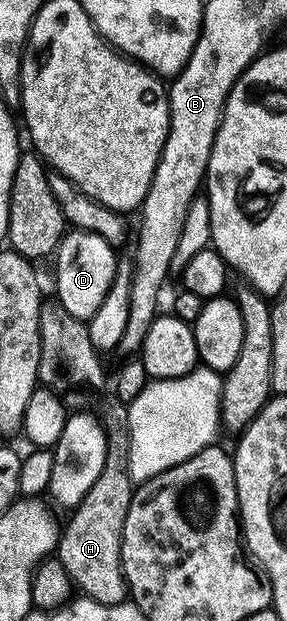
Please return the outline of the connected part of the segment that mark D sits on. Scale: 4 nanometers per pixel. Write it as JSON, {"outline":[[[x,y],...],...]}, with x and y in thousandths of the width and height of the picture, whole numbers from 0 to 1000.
{"outline":[[[254,370],[216,386],[202,417],[202,478],[220,498],[258,514],[310,519],[362,491],[411,441],[418,417],[408,403],[338,377]]]}

